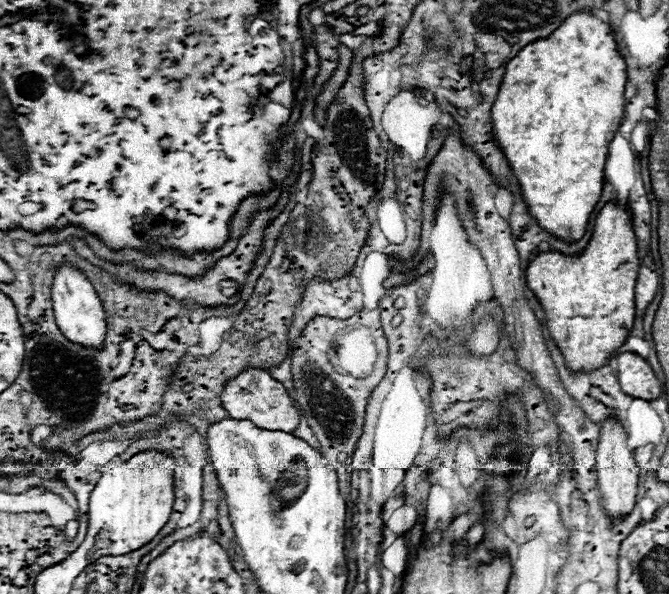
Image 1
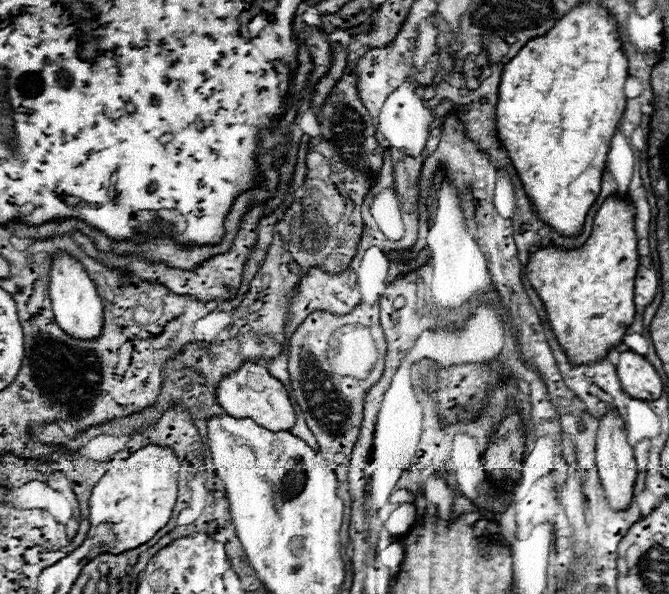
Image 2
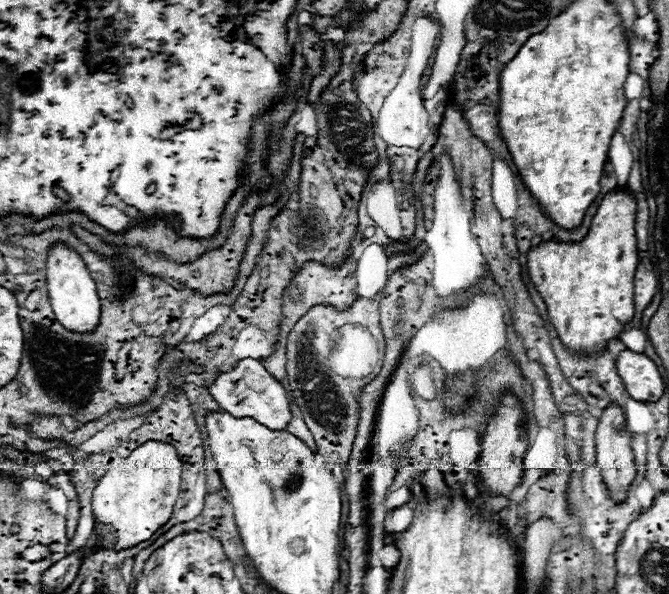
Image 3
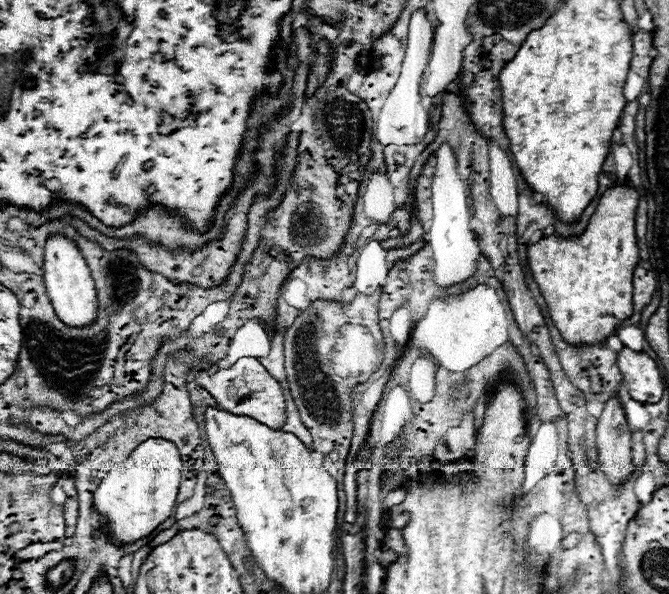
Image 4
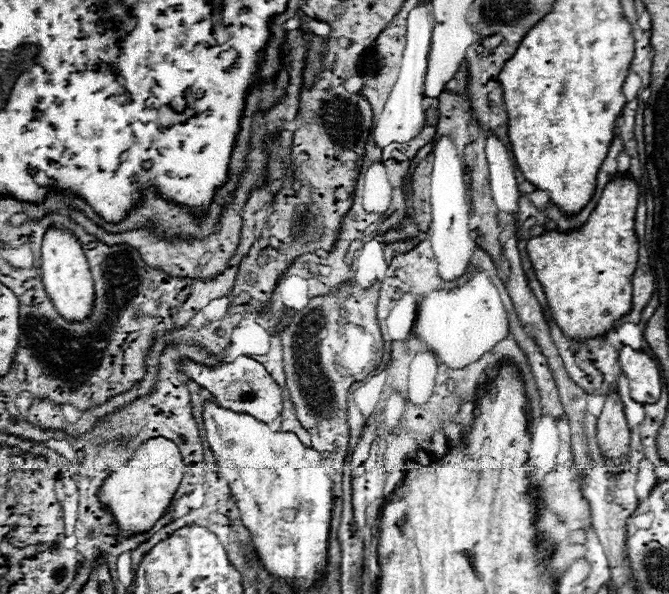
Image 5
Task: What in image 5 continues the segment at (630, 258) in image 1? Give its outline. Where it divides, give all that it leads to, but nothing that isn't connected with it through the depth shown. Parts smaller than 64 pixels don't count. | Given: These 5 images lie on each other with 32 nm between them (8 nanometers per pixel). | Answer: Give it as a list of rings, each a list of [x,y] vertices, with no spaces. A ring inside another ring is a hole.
[[[630,174],[614,176],[602,190],[602,196],[594,208],[594,212],[588,216],[588,220],[574,230],[568,232],[542,232],[536,238],[528,240],[528,256],[532,262],[532,268],[542,282],[542,288],[546,292],[546,300],[550,304],[552,316],[556,324],[562,328],[566,336],[572,338],[592,338],[606,334],[612,330],[624,314],[630,312],[632,304],[632,274],[638,266],[638,236],[634,230],[634,214],[638,204],[638,184]]]

